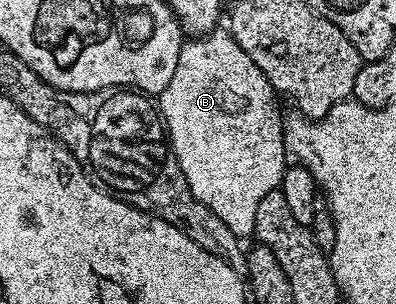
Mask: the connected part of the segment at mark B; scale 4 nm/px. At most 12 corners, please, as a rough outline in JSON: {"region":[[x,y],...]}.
{"region":[[224,28],[158,96],[188,190],[241,240],[286,169],[281,99]]}

